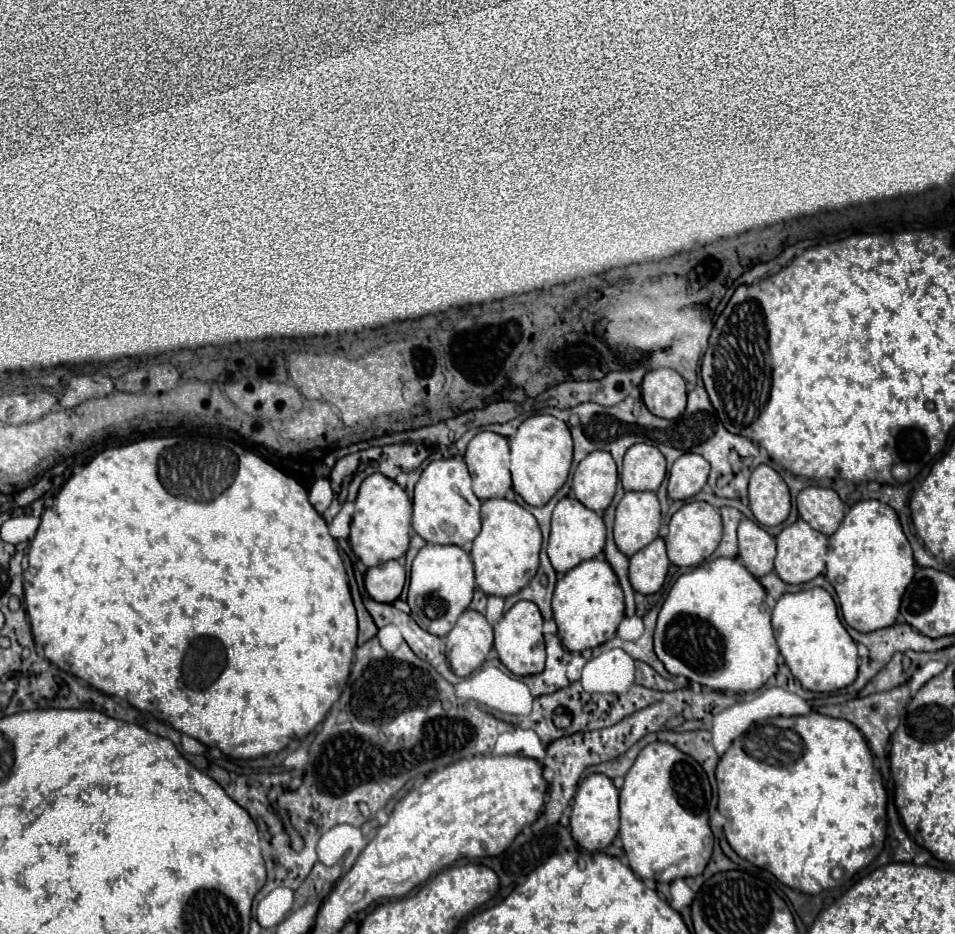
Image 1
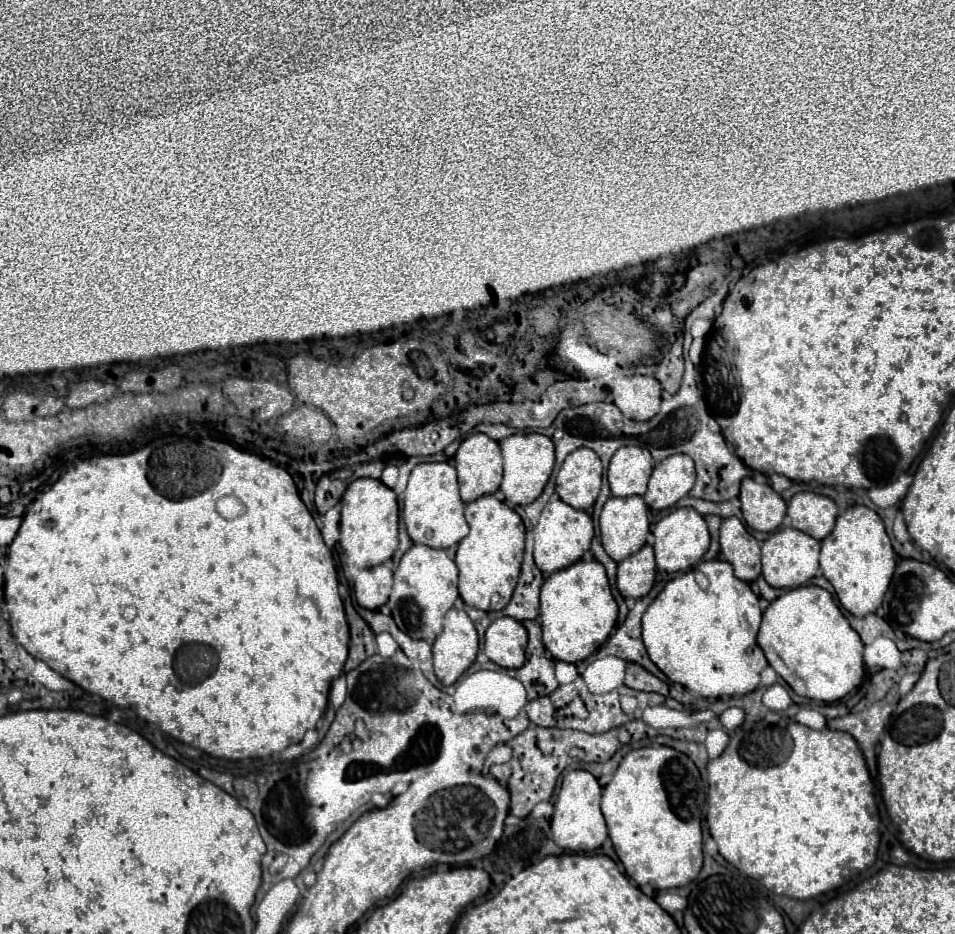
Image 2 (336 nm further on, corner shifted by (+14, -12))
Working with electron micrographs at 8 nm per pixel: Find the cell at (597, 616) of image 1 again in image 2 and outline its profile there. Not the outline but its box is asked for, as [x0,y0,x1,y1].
[540,561,618,663]

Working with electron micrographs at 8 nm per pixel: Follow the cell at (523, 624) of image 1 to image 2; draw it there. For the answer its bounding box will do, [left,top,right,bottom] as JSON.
[484,617,528,667]

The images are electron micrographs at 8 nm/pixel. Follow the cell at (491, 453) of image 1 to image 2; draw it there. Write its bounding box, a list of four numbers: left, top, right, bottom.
[454,433,502,503]

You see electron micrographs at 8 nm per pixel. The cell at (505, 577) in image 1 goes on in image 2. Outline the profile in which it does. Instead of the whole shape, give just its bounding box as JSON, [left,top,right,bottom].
[456,495,524,609]

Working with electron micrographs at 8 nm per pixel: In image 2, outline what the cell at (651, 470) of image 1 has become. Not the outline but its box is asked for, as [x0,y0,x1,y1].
[608,447,654,497]

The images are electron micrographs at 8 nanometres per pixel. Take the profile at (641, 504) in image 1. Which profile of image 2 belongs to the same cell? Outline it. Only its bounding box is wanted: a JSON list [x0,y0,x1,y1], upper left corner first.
[600,495,650,563]

